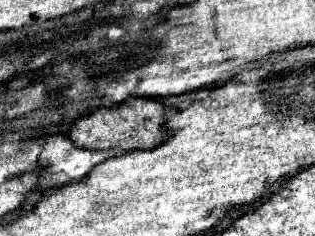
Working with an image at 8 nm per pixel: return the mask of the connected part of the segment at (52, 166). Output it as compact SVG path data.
M49 134L45 136L43 144L43 156L39 158L39 164L45 174L57 174L57 180L61 184L71 180L81 180L85 174L89 174L97 164L105 162L113 154L123 154L125 150L109 150L109 152L93 152L75 146L69 138L61 134Z

